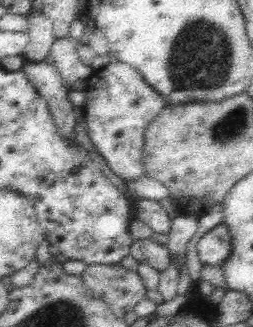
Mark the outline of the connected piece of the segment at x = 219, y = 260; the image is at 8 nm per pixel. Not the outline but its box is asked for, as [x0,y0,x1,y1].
[197,223,233,265]

